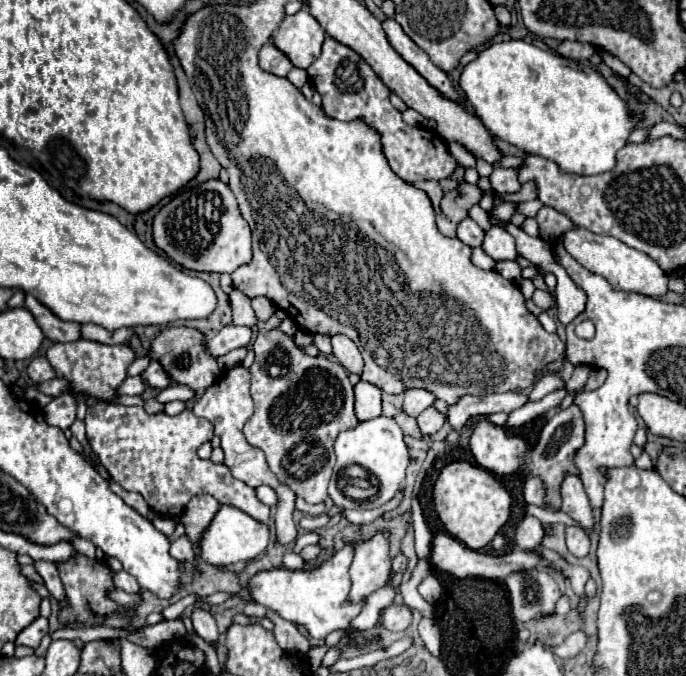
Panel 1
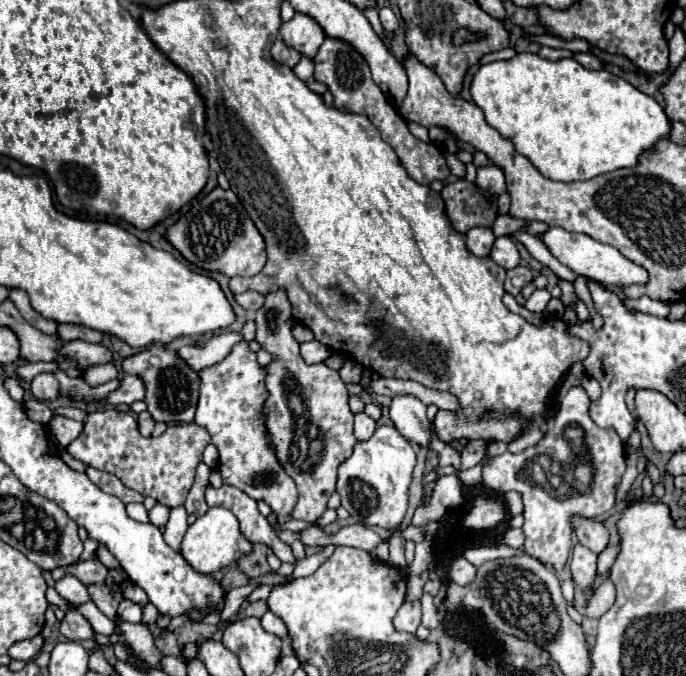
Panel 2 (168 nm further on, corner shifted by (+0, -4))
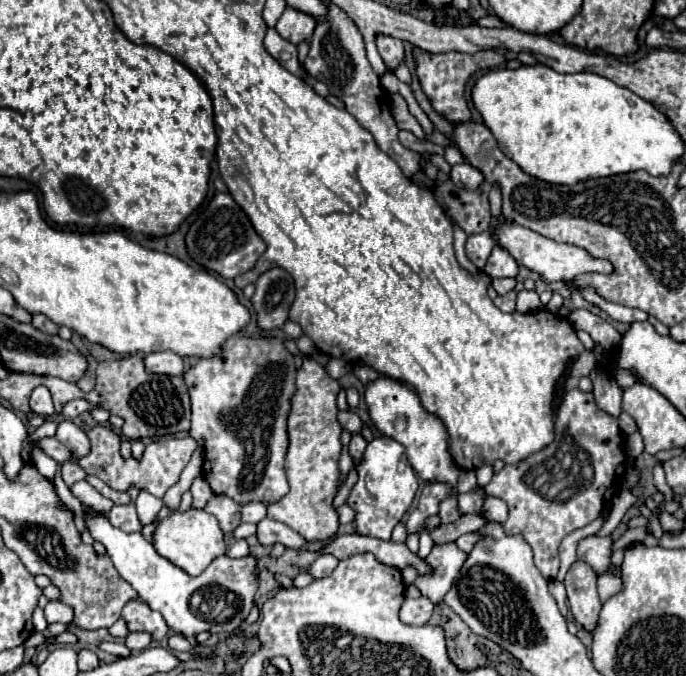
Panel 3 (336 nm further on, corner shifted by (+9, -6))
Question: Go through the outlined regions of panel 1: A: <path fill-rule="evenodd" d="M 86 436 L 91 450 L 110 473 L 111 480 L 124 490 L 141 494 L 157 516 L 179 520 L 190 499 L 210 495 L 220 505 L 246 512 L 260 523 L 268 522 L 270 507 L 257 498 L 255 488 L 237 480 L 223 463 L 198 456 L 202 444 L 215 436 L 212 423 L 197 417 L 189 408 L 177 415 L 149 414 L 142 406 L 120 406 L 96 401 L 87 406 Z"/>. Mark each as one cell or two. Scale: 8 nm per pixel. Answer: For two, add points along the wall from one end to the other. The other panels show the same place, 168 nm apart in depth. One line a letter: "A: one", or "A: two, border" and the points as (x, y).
A: one

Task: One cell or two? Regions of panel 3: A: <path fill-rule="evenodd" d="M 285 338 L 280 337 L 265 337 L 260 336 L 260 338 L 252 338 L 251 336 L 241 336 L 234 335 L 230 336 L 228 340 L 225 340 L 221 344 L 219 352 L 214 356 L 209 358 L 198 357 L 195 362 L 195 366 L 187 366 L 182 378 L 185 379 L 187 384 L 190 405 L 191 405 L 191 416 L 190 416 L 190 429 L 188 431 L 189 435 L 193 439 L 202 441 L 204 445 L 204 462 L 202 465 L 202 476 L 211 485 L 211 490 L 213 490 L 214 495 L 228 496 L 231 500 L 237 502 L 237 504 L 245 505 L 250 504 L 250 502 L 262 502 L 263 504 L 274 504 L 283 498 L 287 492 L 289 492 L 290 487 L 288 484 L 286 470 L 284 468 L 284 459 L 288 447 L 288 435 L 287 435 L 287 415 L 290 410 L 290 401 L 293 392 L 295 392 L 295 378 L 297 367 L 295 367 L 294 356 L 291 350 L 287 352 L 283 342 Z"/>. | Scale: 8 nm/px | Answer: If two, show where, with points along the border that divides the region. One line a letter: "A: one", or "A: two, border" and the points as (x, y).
A: one

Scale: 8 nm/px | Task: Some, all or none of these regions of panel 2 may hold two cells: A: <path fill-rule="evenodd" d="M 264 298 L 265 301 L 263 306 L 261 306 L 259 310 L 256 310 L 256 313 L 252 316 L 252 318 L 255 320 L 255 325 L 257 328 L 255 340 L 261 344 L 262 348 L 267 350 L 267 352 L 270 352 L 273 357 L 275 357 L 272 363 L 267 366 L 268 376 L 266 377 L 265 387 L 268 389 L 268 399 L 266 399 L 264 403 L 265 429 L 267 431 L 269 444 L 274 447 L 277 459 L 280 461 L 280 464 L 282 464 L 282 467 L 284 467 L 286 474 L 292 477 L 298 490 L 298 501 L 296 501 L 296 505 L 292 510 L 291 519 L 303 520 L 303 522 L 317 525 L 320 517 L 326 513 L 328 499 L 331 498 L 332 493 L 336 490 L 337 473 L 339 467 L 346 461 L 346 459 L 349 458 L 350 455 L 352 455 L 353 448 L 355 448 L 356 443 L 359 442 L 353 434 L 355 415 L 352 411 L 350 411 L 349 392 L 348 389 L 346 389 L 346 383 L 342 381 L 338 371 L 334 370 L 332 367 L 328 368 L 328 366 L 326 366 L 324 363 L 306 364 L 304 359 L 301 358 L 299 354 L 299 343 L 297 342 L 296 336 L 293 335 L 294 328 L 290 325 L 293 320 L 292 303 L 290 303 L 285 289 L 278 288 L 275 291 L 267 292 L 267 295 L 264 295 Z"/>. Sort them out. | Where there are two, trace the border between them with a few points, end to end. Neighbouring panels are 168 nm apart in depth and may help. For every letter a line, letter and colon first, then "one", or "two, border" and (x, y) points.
A: one

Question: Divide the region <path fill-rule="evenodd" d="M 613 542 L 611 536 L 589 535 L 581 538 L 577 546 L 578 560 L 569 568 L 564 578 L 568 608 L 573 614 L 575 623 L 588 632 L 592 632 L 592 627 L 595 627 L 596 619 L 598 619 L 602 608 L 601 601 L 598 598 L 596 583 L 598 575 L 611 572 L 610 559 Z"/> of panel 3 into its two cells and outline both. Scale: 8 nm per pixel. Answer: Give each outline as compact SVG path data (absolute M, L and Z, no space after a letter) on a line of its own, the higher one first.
M589 535L581 538L577 546L578 560L584 560L596 575L611 572L611 536Z
M576 560L566 572L564 586L567 590L568 608L575 623L592 632L602 608L597 591L598 575L584 560Z

